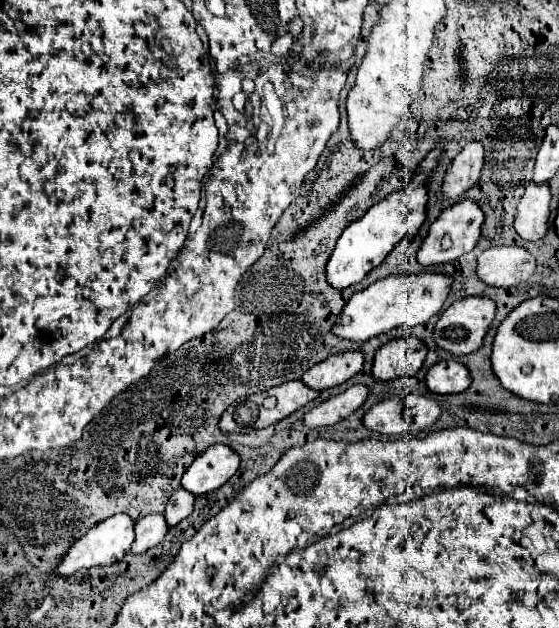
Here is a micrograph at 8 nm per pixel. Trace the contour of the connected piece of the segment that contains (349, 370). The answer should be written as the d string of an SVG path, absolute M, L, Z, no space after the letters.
M352 350L352 352L342 352L326 358L318 366L310 368L304 376L302 382L314 390L326 390L332 386L338 386L358 374L364 366L364 352L362 350Z

